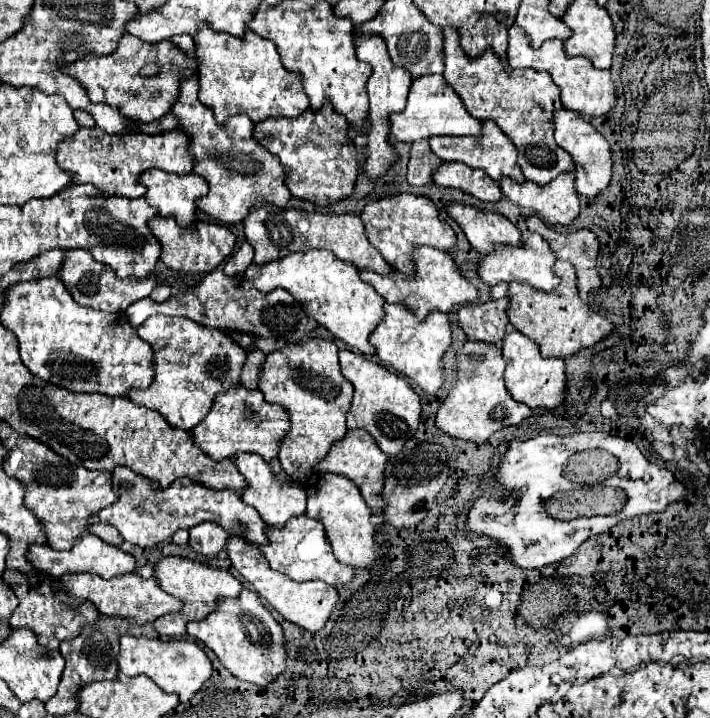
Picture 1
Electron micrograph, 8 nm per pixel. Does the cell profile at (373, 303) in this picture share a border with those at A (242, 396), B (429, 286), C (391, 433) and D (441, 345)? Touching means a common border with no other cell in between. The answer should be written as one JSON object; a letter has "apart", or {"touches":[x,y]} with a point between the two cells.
{"A":"apart","B":{"touches":[371,286]},"C":{"touches":[364,355]},"D":{"touches":[375,328]}}

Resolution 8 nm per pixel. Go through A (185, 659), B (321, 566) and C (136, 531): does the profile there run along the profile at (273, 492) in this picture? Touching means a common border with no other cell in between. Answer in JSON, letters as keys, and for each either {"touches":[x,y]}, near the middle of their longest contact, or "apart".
{"A":"apart","B":{"touches":[286,522]},"C":{"touches":[253,508]}}

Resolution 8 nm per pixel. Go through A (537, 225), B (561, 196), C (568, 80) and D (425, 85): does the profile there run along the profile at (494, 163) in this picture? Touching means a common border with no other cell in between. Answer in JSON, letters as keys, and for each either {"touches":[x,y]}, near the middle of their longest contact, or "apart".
{"A":"apart","B":{"touches":[511,178]},"C":"apart","D":{"touches":[459,135]}}

